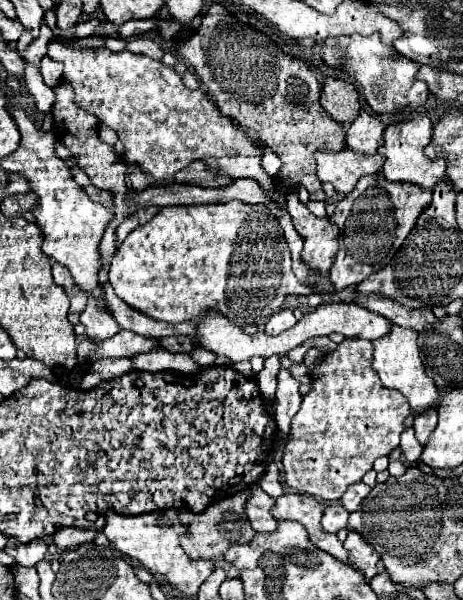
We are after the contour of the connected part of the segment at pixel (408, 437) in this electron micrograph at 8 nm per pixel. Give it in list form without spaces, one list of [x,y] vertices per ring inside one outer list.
[[[406,428],[401,434],[400,440],[400,448],[402,449],[407,461],[418,461],[423,451],[423,446],[416,439],[414,429]]]

